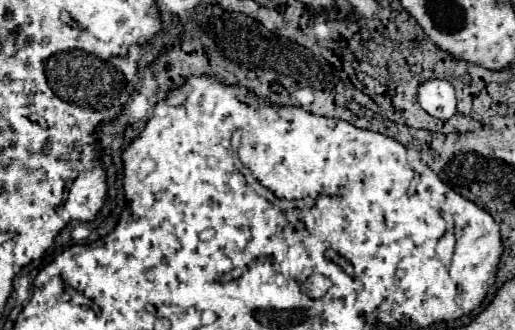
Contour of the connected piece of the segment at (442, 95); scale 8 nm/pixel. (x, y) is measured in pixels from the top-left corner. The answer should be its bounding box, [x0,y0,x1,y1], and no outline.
[418,80,456,120]

